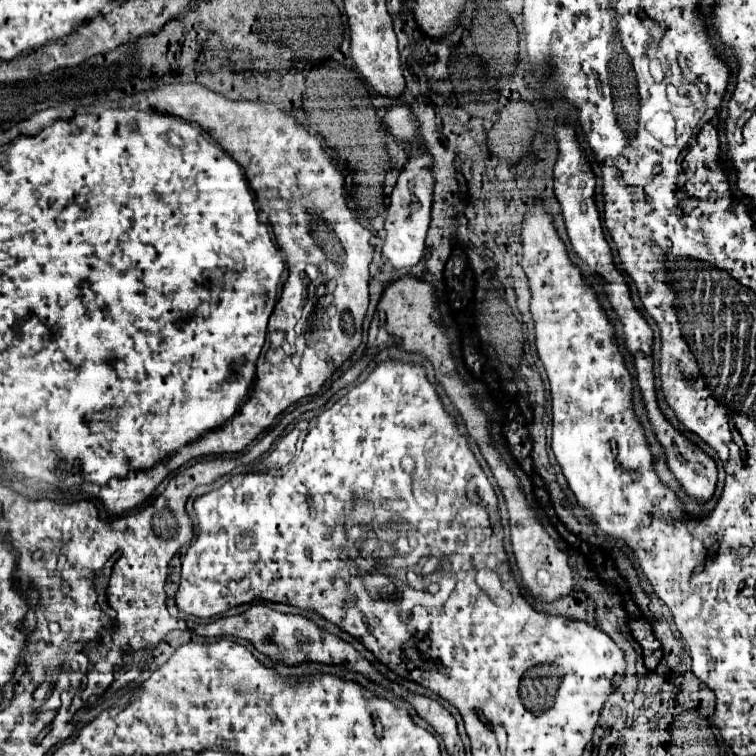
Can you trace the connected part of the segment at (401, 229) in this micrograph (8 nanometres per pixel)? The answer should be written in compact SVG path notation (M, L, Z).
M414 147L410 161L406 163L390 195L390 207L388 207L388 217L384 225L386 239L382 245L382 255L388 259L388 263L394 269L414 267L424 257L424 241L426 241L426 231L430 225L430 205L432 205L432 185L434 185L430 167L432 167L432 157L426 153L420 153L420 149Z

